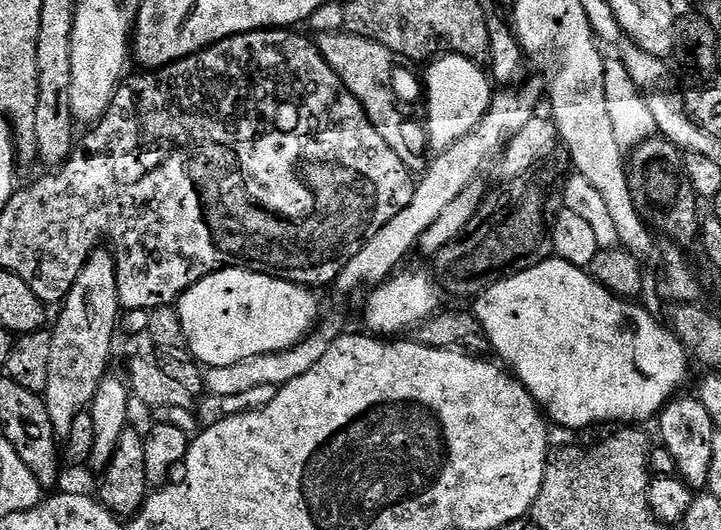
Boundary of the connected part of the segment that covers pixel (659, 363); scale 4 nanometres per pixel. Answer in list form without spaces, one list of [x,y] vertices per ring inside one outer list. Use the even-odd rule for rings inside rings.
[[[546,258],[541,264],[534,265],[530,270],[520,272],[517,276],[507,276],[504,280],[492,284],[485,292],[481,292],[479,296],[475,297],[474,304],[476,304],[474,315],[480,321],[484,335],[488,337],[491,351],[495,354],[497,352],[501,356],[499,359],[507,365],[511,375],[523,384],[525,390],[531,394],[533,400],[542,409],[543,415],[553,425],[555,425],[554,423],[561,424],[564,428],[588,428],[591,424],[643,425],[640,424],[643,420],[650,418],[652,420],[664,405],[683,389],[680,387],[683,386],[684,379],[688,376],[689,357],[678,337],[671,330],[663,323],[660,325],[646,309],[639,308],[636,302],[629,302],[627,299],[612,295],[609,288],[603,288],[585,269],[574,266],[565,260]]]

